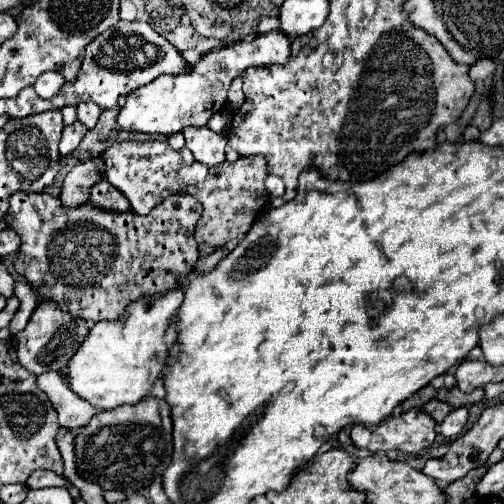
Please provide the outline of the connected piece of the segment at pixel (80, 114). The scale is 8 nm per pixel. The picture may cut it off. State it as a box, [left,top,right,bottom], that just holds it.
[77,102,101,128]

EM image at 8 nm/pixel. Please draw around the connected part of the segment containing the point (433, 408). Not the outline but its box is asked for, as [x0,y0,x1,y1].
[423,400,451,422]

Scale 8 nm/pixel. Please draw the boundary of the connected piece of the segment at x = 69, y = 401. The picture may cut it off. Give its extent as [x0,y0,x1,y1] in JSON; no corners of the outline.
[37,372,95,430]

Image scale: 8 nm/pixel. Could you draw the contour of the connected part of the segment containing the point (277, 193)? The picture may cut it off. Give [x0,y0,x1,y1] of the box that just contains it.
[265,176,285,198]

